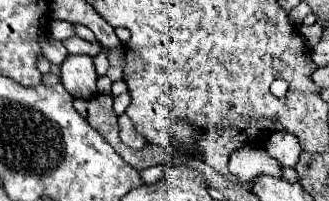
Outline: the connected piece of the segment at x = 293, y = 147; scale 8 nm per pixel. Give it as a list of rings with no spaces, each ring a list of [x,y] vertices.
[[[274,133],[266,145],[268,153],[278,159],[284,167],[296,167],[298,165],[298,157],[300,157],[300,143],[296,139],[292,139],[290,133]]]

